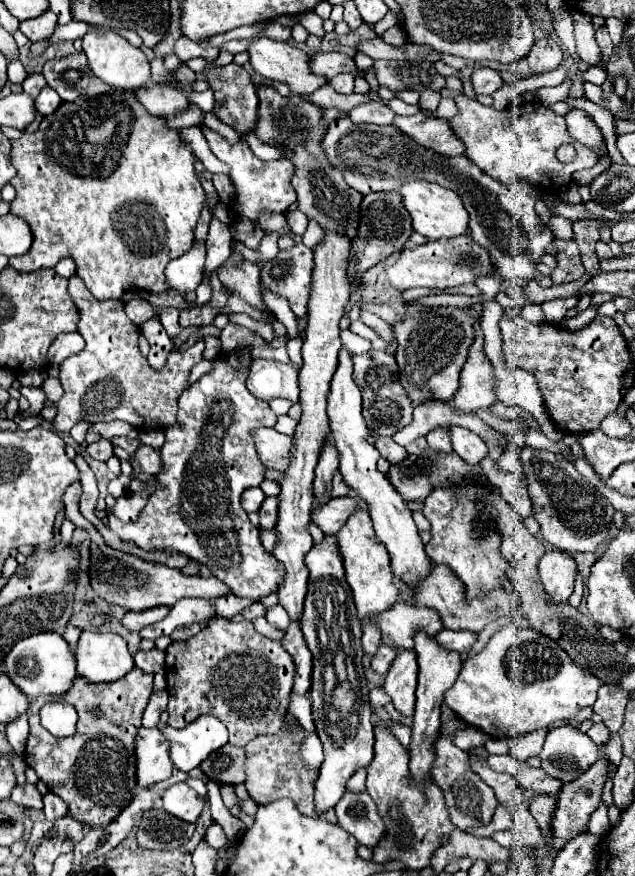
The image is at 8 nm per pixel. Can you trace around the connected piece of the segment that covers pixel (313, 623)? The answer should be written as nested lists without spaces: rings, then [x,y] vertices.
[[[326,537],[320,545],[314,545],[306,555],[306,565],[310,569],[310,579],[300,627],[314,657],[310,699],[316,731],[324,747],[324,763],[316,779],[314,805],[316,813],[322,817],[340,801],[346,791],[346,781],[356,773],[356,769],[366,767],[372,761],[374,725],[368,701],[368,683],[360,663],[364,655],[360,647],[362,627],[356,615],[352,591],[344,579],[336,539]]]

